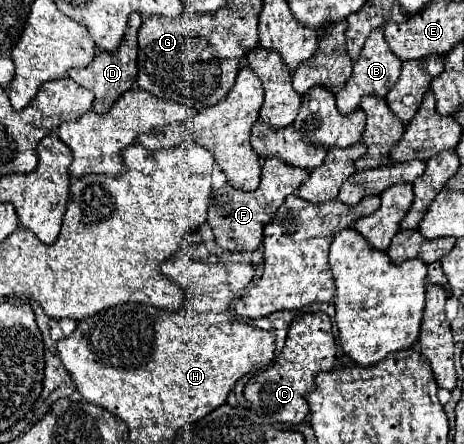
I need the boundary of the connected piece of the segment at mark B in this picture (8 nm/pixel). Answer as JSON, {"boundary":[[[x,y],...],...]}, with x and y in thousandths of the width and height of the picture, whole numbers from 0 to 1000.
{"boundary":[[[825,65],[804,70],[804,74],[791,83],[791,97],[782,101],[782,115],[778,115],[774,133],[769,133],[765,146],[761,146],[756,173],[748,178],[748,187],[739,191],[739,200],[735,200],[731,214],[726,214],[726,241],[731,241],[731,250],[735,250],[739,259],[765,250],[765,245],[774,241],[778,223],[791,218],[791,214],[830,218],[834,205],[856,187],[860,169],[864,169],[864,142],[860,142],[860,133],[851,133],[851,119],[834,106]]]}

